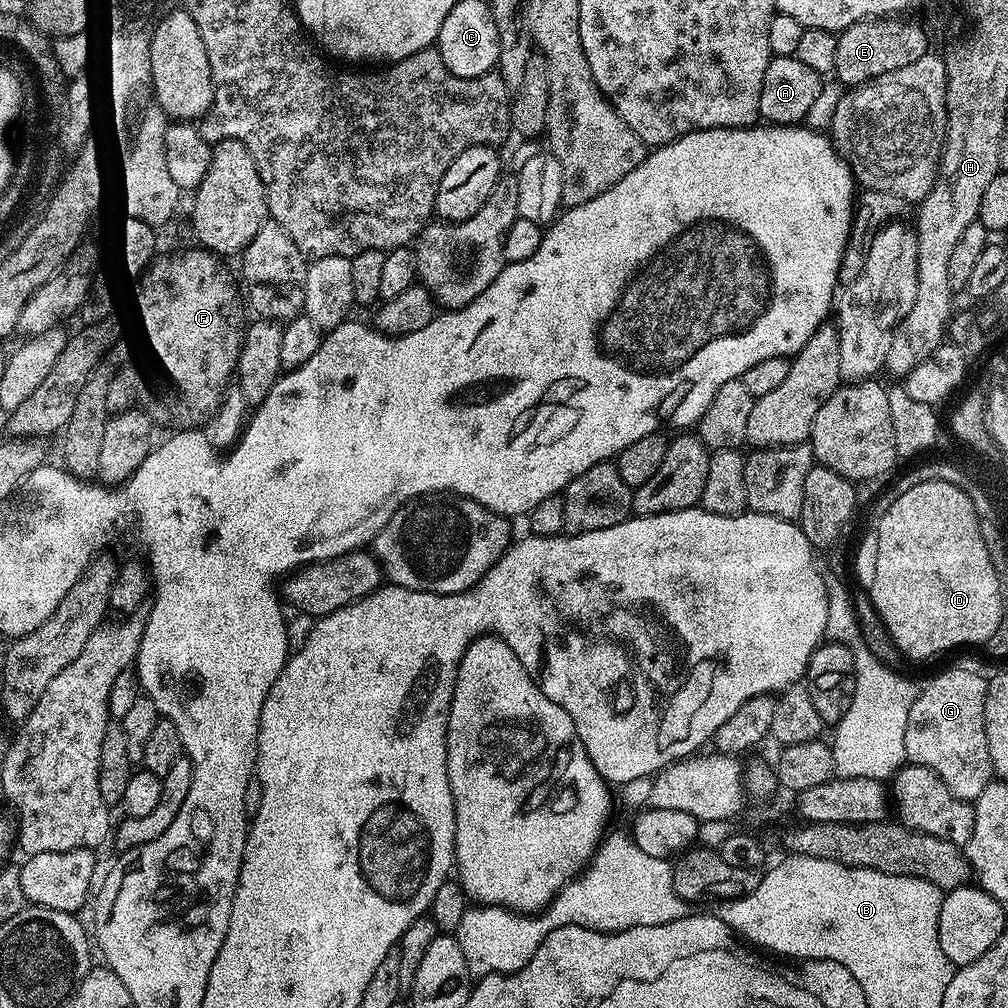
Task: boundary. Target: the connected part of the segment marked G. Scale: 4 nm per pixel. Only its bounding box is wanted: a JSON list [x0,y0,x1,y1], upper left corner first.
[904,668,993,802]

